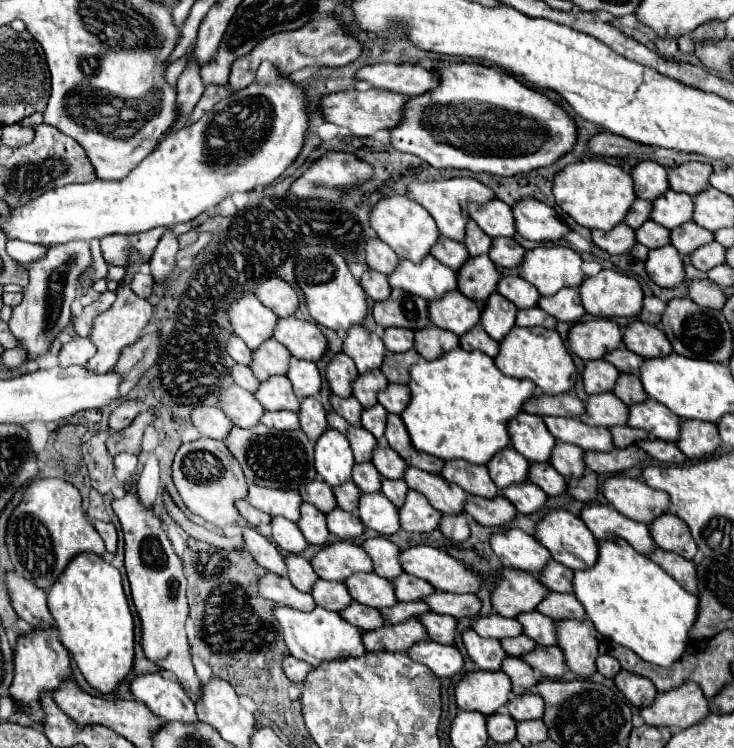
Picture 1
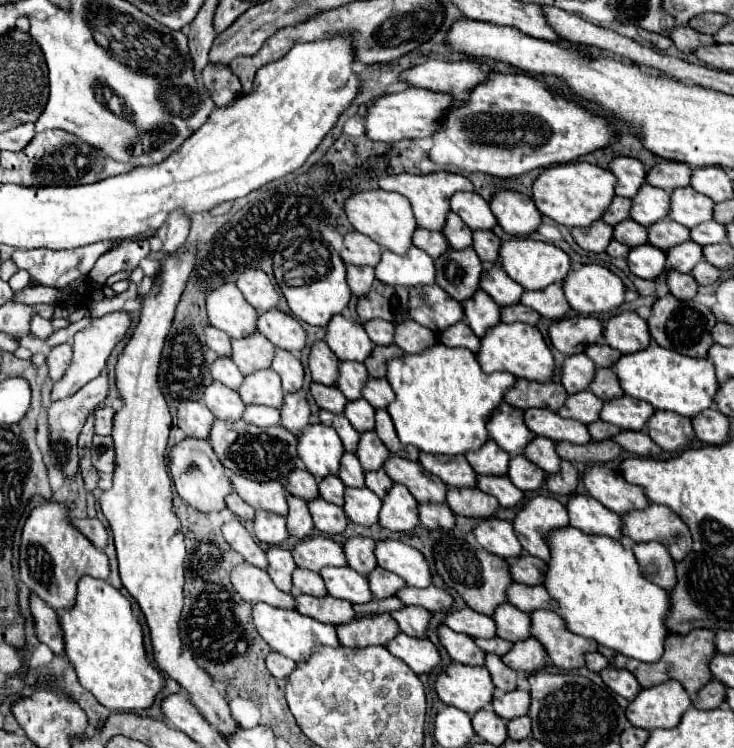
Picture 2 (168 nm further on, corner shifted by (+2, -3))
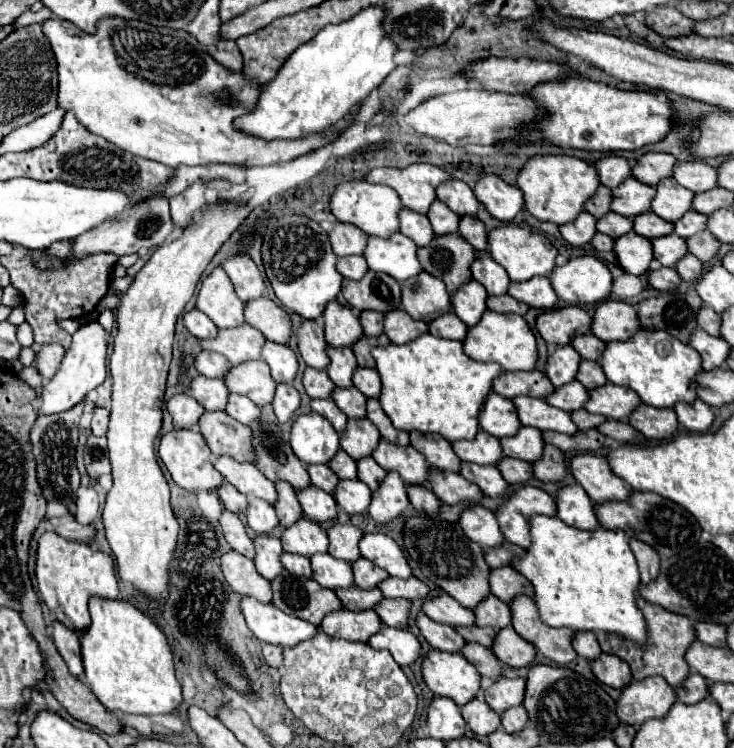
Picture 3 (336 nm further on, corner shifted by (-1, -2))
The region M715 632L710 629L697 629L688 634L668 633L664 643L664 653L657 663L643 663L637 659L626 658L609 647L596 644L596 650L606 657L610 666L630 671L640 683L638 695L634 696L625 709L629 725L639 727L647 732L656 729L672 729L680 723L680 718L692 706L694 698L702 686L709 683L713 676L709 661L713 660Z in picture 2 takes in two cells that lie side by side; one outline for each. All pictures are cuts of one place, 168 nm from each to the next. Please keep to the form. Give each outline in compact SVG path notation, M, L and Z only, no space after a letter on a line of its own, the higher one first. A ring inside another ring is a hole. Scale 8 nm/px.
M697 629L688 634L668 633L664 643L664 653L657 663L643 663L637 659L626 658L626 655L619 654L609 647L596 644L596 650L606 657L610 666L630 671L631 675L640 683L641 688L654 687L657 684L665 683L667 680L674 680L681 683L684 690L694 698L702 686L709 683L713 676L709 668L709 661L713 660L716 648L714 646L715 632L710 629Z
M674 680L641 688L629 702L625 709L629 725L647 732L677 727L682 715L692 706L690 695Z

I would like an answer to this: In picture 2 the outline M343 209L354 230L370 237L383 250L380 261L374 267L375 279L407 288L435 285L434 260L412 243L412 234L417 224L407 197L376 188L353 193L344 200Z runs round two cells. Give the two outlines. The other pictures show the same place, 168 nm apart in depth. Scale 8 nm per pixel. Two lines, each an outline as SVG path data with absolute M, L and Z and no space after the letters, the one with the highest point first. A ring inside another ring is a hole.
M382 188L360 191L344 200L343 209L354 230L370 237L382 250L405 255L406 251L413 247L412 234L417 224L412 206L404 195L384 191Z
M416 246L410 247L405 255L384 249L374 270L375 279L389 285L435 285L434 260Z

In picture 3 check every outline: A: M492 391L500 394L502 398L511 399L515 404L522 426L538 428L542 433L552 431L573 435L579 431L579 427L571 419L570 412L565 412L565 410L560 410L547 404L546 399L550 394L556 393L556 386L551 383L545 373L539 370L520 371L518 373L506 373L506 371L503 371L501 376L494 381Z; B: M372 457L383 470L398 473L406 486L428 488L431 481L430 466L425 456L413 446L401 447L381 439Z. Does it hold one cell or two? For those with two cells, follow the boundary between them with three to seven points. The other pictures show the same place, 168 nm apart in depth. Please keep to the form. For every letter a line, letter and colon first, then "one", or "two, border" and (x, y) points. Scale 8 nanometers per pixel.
A: two, border (511, 400), (517, 396), (529, 395), (545, 401)
B: one

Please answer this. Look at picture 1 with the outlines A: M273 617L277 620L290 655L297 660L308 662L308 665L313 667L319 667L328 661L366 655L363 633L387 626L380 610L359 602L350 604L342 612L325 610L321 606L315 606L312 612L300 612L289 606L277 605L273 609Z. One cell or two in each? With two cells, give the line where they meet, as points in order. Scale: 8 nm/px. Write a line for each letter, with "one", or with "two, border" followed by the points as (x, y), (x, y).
A: two, border (338, 613), (349, 623), (353, 623), (364, 631)

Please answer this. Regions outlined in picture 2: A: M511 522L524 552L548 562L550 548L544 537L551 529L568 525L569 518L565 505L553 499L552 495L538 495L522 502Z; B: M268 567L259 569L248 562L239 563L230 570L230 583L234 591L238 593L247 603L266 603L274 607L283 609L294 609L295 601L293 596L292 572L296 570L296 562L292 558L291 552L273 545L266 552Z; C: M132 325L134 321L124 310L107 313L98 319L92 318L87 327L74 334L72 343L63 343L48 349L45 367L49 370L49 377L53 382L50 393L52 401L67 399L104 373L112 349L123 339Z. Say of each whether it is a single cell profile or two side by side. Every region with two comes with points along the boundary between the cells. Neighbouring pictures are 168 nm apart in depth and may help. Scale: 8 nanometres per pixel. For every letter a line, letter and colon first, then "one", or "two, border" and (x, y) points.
A: one
B: two, border (266, 570), (265, 572), (279, 590), (291, 593)
C: two, border (71, 343), (72, 354), (69, 364), (63, 375), (53, 382)

